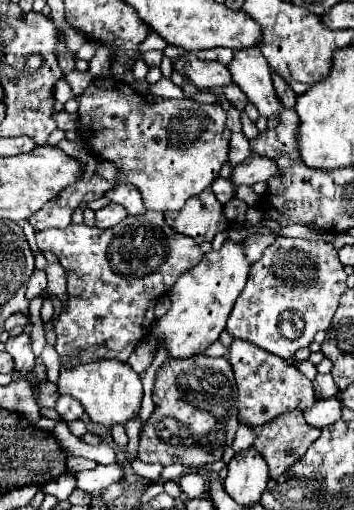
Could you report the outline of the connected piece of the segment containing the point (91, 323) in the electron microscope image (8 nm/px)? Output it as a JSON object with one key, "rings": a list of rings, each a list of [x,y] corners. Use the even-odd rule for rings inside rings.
{"rings":[[[158,212],[126,216],[118,226],[106,230],[98,226],[90,228],[86,224],[70,224],[64,230],[36,232],[36,244],[42,250],[54,252],[60,258],[62,268],[66,270],[70,300],[54,322],[54,330],[58,334],[56,350],[66,366],[72,366],[76,358],[82,358],[84,362],[100,358],[114,358],[126,362],[136,344],[148,336],[156,320],[154,306],[158,298],[162,294],[168,294],[180,274],[196,266],[204,256],[190,236],[170,230],[170,226],[166,226],[164,214]]]}

